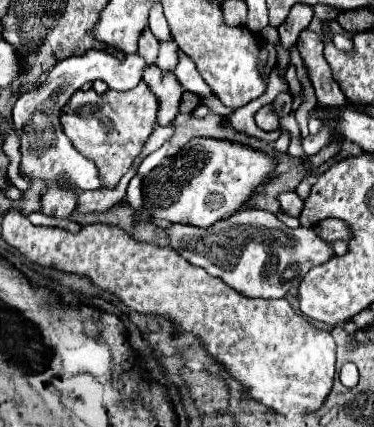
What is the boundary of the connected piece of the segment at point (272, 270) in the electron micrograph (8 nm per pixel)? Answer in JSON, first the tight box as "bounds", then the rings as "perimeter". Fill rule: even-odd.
{"bounds":[167,208,335,298],"perimeter":[[[257,208],[239,210],[233,216],[219,220],[209,228],[173,224],[167,230],[167,234],[171,238],[169,246],[175,248],[183,258],[187,258],[195,266],[205,268],[211,276],[221,278],[237,292],[243,292],[245,296],[251,296],[251,298],[281,298],[291,288],[297,288],[311,268],[321,266],[335,256],[333,248],[325,240],[321,240],[313,228],[289,228],[275,214],[257,210]]]}

